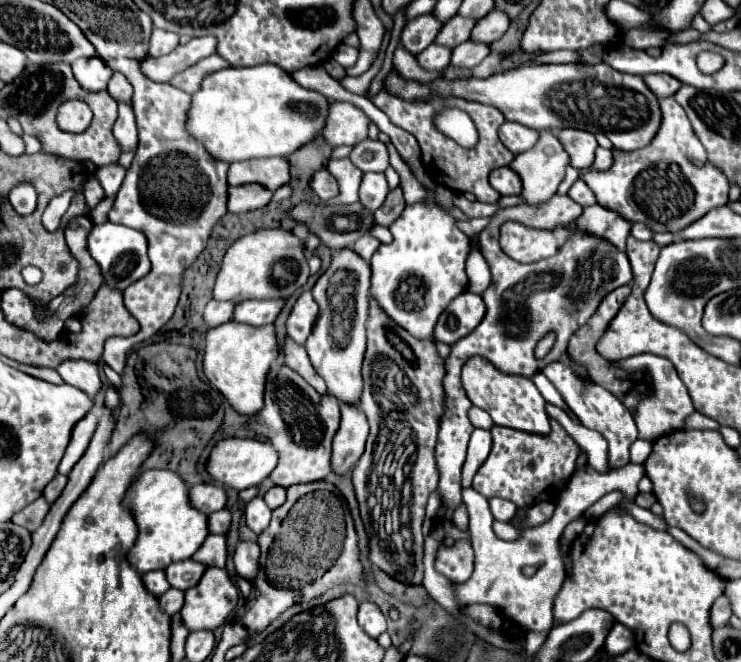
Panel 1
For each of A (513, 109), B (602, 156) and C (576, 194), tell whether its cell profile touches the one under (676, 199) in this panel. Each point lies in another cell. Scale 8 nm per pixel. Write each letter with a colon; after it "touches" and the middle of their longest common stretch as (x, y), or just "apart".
A: touches (651, 138)
B: touches (612, 163)
C: touches (589, 188)

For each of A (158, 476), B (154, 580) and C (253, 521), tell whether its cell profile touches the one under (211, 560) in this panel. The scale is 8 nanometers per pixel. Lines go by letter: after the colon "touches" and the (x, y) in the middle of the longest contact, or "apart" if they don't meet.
A: touches (200, 545)
B: apart
C: apart

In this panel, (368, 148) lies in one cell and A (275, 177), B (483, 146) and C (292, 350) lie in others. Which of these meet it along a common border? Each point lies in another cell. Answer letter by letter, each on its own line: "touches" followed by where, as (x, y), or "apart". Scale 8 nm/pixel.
A: apart
B: apart
C: apart

